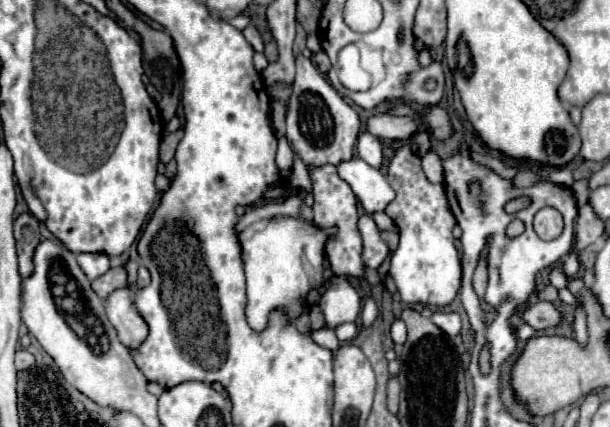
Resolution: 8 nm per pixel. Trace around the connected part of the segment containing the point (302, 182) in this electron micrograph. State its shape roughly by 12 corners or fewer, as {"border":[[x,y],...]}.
{"border":[[295,153],[290,183],[312,194],[312,183],[306,165]]}

